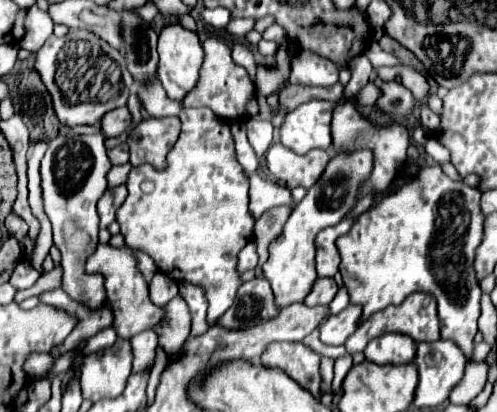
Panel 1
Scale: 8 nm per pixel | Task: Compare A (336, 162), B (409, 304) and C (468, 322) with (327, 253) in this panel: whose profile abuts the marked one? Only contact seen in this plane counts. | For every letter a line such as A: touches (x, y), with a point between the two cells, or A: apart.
A: touches (315, 242)
B: apart
C: touches (336, 244)

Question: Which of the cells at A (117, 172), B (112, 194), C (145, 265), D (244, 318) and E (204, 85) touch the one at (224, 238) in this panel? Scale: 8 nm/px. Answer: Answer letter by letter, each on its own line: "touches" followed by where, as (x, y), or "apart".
A: touches (127, 175)
B: touches (122, 202)
C: touches (150, 257)
D: touches (231, 304)
E: touches (210, 109)

